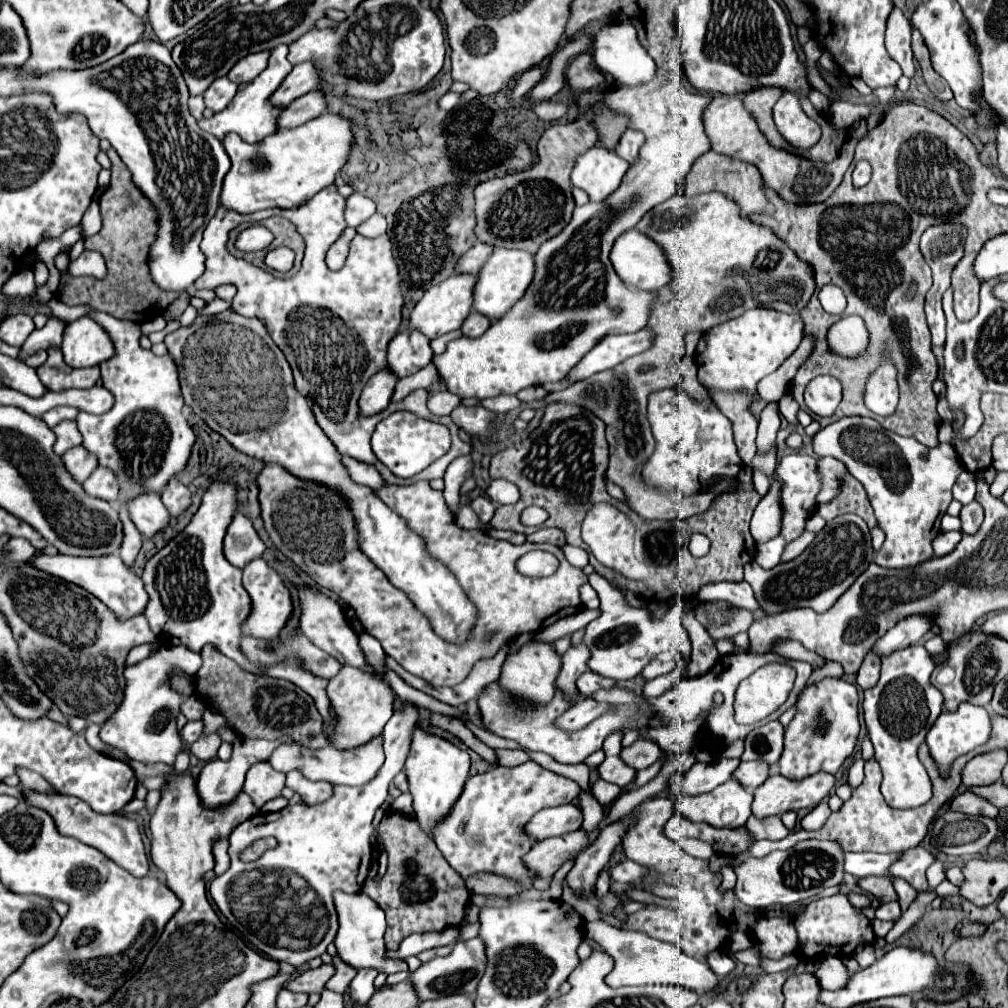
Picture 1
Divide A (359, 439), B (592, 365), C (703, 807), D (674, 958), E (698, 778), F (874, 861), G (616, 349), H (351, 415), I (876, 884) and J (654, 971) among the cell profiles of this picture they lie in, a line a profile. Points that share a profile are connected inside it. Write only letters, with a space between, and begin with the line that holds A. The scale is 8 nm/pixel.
A H
B G
C
D J
E
F
I

